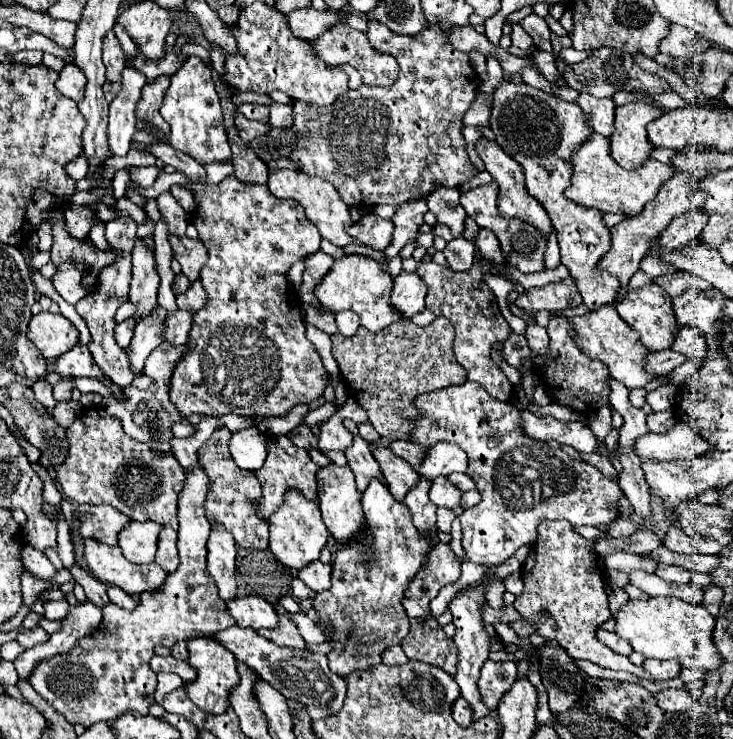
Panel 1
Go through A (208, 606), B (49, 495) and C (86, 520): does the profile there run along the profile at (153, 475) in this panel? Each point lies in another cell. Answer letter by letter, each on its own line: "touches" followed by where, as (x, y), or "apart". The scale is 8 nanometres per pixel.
A: touches (178, 497)
B: touches (59, 489)
C: touches (106, 504)

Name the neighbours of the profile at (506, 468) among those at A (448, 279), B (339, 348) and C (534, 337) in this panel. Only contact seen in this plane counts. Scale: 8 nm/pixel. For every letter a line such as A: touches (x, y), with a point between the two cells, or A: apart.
A: touches (488, 392)
B: touches (435, 390)
C: apart

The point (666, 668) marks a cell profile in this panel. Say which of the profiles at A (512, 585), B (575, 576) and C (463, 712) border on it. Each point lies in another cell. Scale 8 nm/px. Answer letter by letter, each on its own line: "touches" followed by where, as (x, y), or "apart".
A: apart
B: touches (647, 672)
C: apart

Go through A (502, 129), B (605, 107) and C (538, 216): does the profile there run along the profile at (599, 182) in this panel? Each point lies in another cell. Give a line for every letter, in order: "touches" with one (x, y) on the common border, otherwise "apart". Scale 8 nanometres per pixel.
A: touches (571, 178)
B: touches (601, 134)
C: apart

